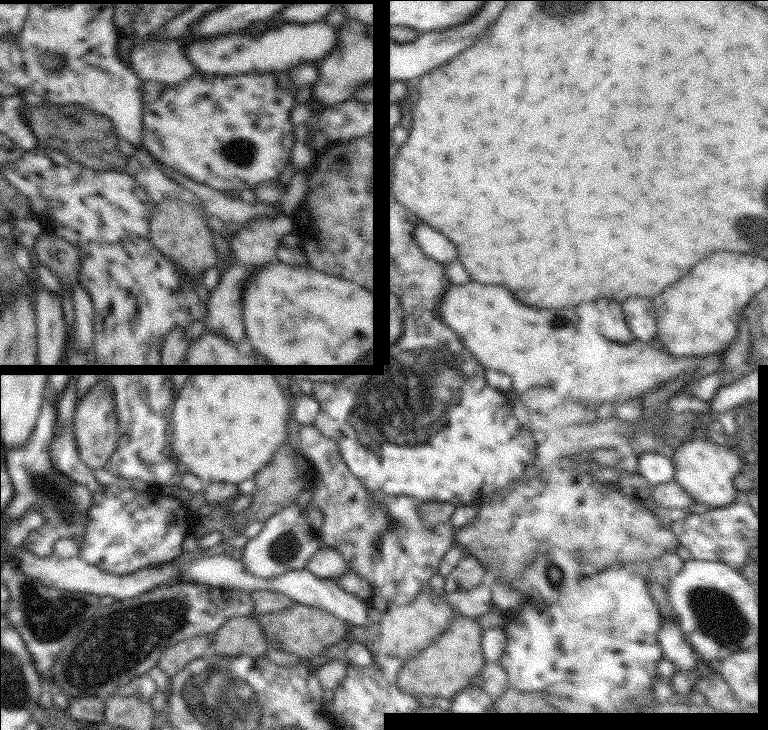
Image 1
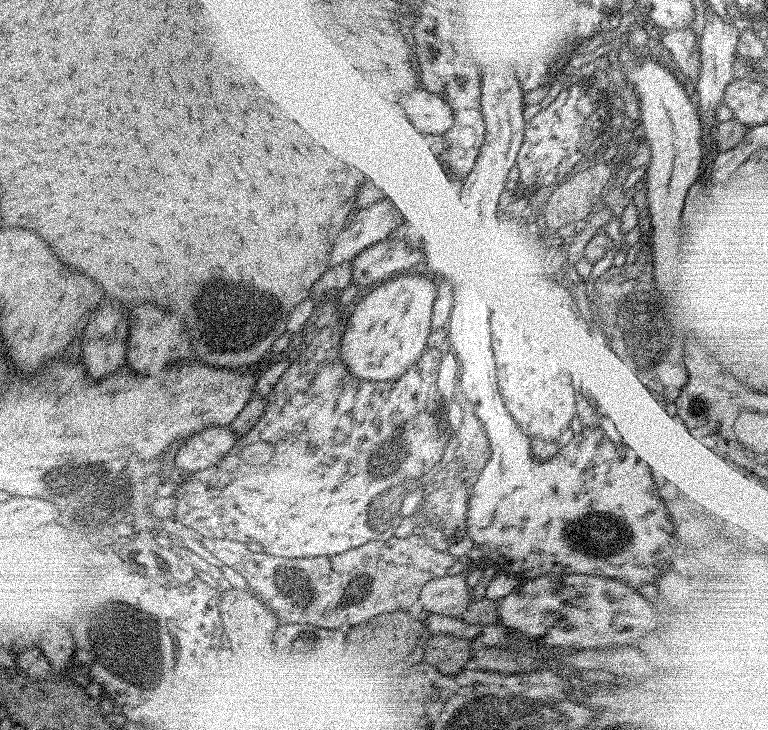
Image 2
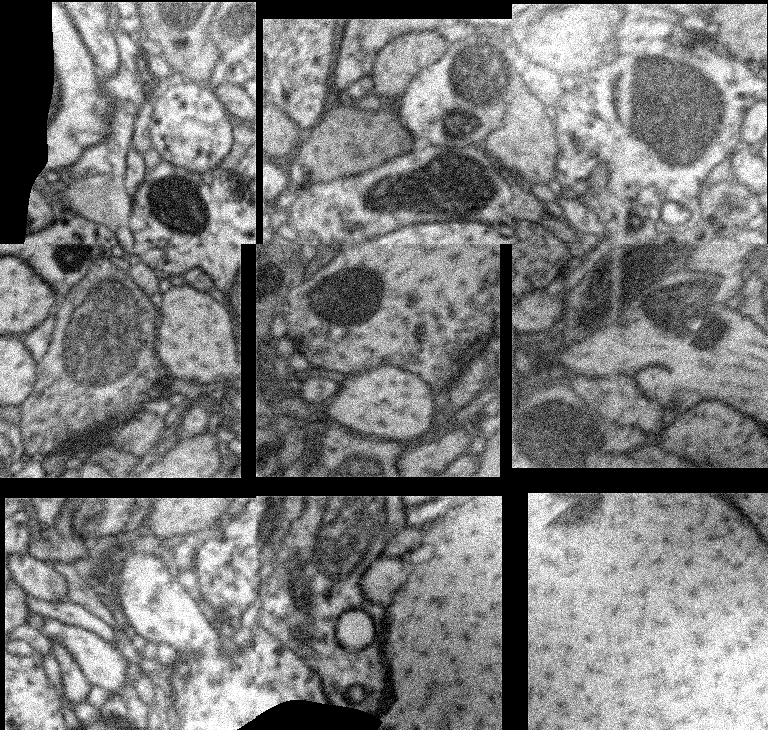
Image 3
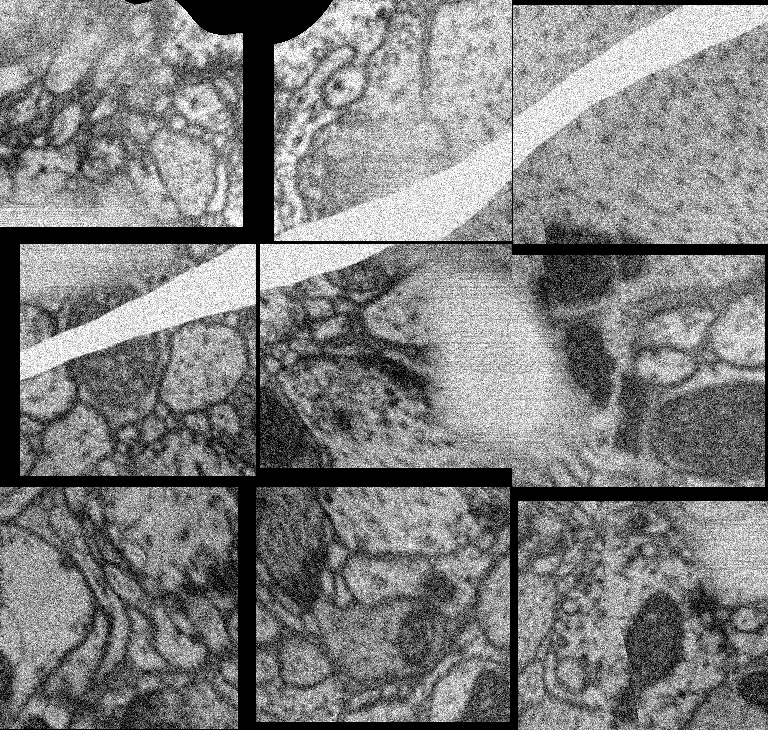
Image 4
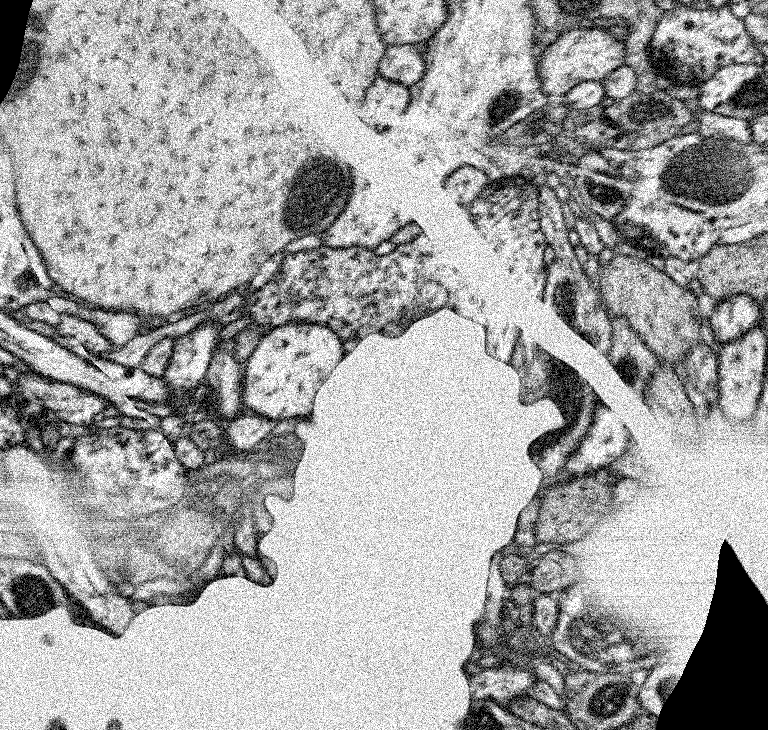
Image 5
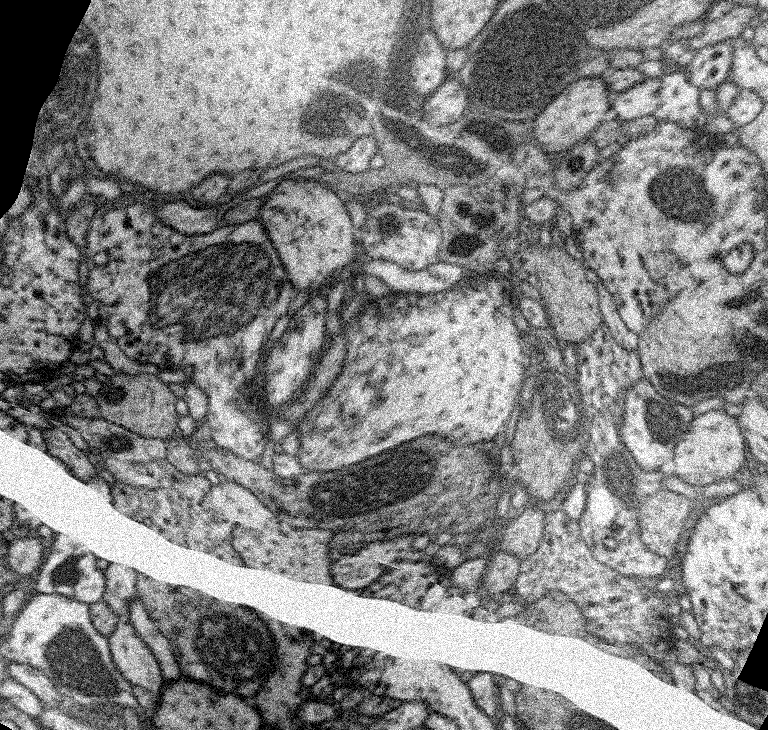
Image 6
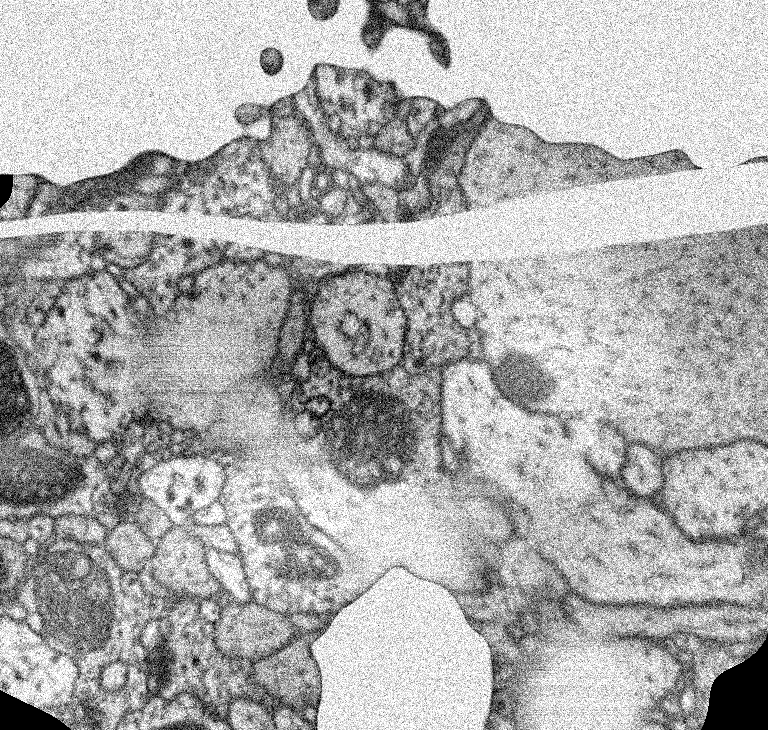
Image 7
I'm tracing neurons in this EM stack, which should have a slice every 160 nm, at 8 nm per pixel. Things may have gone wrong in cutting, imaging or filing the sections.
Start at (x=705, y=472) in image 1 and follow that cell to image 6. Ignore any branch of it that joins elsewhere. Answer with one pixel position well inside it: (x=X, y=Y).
(x=575, y=115)

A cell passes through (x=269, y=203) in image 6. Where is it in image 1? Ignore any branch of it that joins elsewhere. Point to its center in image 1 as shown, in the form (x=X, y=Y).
(x=307, y=322)

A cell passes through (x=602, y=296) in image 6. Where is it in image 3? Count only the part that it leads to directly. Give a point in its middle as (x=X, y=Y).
(x=543, y=83)

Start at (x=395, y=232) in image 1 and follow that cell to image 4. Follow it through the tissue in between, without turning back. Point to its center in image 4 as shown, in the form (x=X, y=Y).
(x=387, y=457)

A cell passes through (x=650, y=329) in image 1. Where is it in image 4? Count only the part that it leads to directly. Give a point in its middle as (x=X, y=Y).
(x=662, y=367)

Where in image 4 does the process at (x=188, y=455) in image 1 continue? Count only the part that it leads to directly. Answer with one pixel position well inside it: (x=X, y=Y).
(x=207, y=358)

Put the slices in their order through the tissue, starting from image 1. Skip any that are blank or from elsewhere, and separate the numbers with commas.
1, 7, 5, 2, 3, 4, 6

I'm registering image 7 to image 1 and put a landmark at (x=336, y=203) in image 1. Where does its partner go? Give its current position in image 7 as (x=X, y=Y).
(x=418, y=174)

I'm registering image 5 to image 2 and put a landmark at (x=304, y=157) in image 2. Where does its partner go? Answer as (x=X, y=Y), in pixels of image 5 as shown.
(x=157, y=268)

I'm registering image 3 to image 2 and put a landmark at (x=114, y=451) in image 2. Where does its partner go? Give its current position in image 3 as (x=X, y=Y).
(x=634, y=314)

